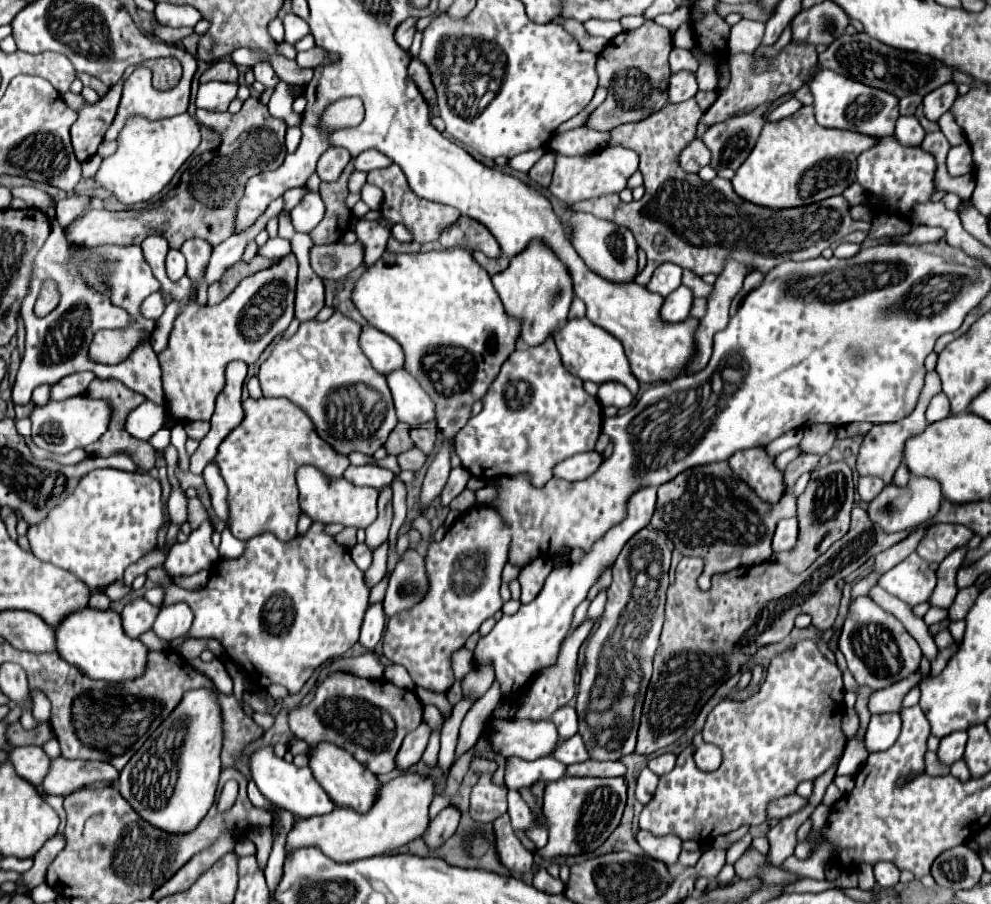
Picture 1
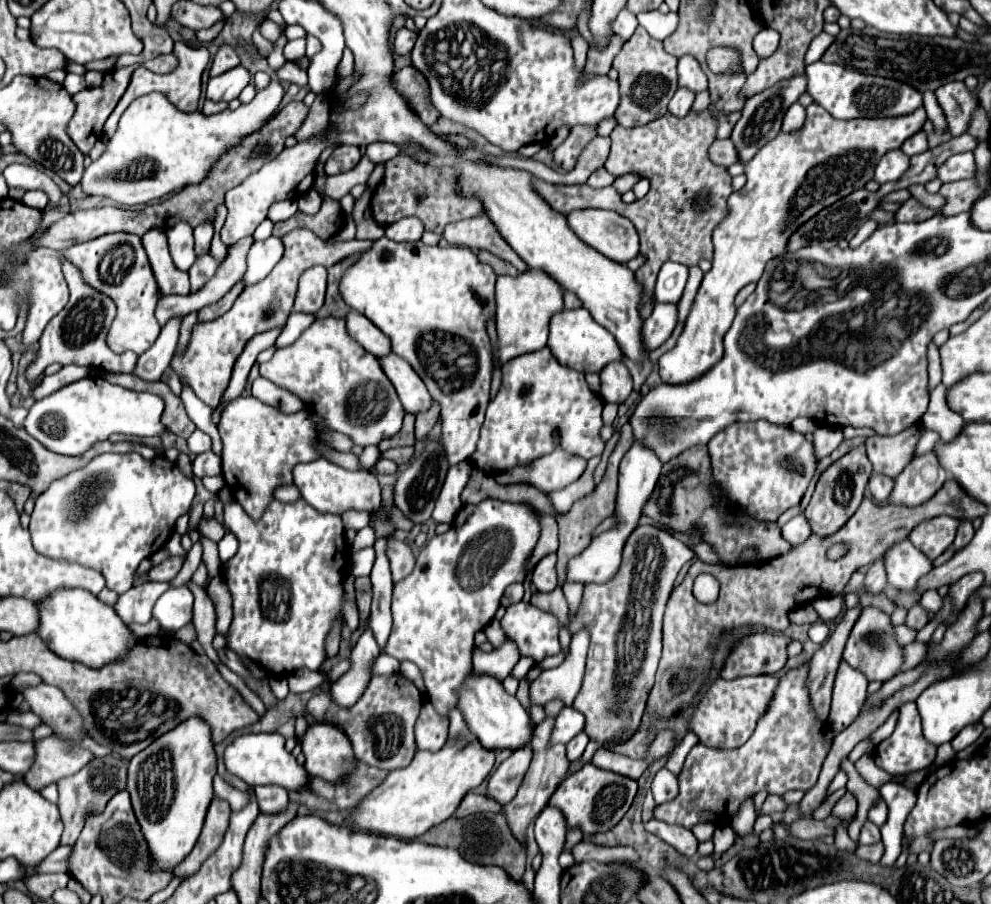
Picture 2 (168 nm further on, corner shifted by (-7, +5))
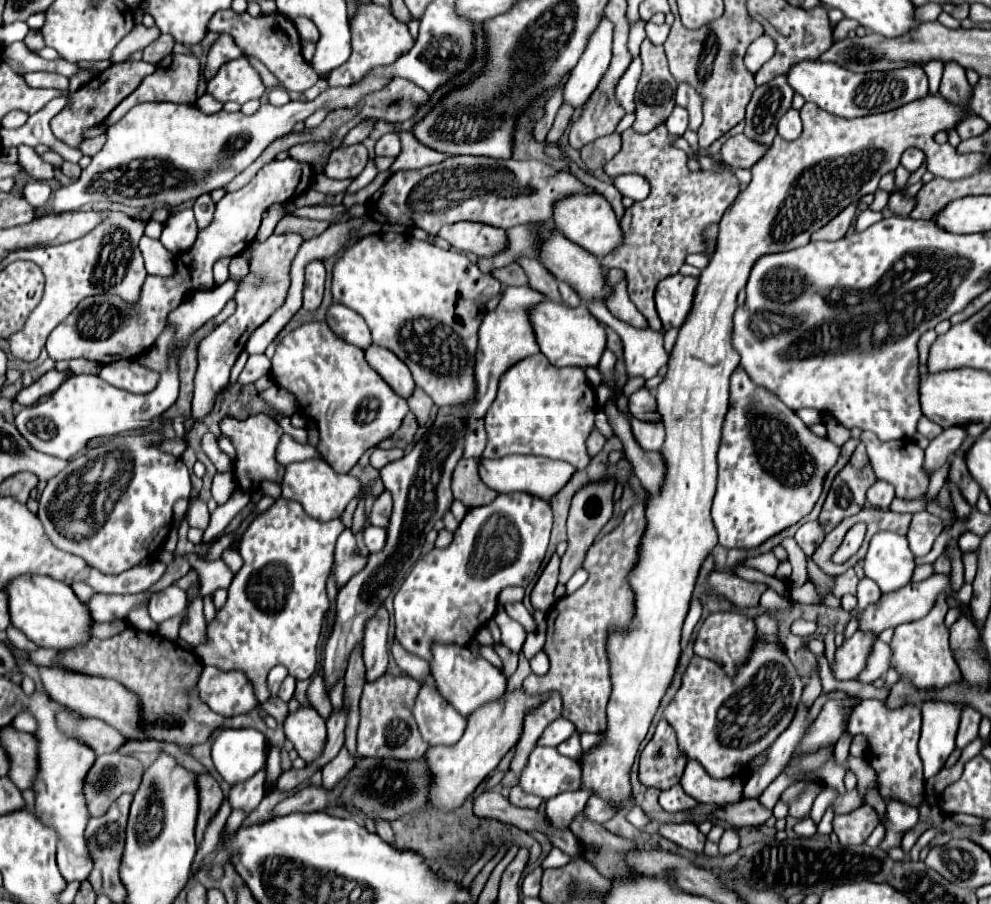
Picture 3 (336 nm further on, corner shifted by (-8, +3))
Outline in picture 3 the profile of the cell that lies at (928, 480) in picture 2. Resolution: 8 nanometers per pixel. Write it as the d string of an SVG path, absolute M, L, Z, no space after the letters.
M954 426L954 428L948 428L948 430L942 430L940 436L936 436L930 446L926 448L926 470L928 474L932 474L936 468L940 468L948 456L952 456L962 440L966 438L966 428L964 426Z

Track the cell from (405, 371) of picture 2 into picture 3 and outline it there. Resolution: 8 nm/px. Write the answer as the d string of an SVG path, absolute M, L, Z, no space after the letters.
M372 344L372 348L364 350L364 356L366 356L366 362L370 364L370 368L374 368L398 396L408 398L412 394L412 390L414 390L412 374L408 370L408 366L402 364L402 360L394 352Z

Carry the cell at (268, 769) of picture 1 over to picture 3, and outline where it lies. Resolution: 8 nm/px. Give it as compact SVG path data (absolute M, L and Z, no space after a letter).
M224 728L212 744L212 762L228 784L236 784L266 764L266 746L264 734L254 728Z

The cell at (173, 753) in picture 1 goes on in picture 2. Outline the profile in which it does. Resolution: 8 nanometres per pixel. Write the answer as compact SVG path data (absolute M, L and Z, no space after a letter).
M193 716L173 732L165 732L143 752L129 760L127 792L133 800L135 816L153 856L153 868L173 870L195 846L209 802L213 800L213 778L217 774L217 754L213 748L211 726Z

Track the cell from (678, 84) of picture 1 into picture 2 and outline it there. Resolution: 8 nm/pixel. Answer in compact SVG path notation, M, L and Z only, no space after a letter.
M679 88L679 90L675 92L675 96L671 98L671 102L669 102L669 112L675 114L675 116L685 116L685 114L689 112L693 100L695 100L695 94L693 94L691 90Z

